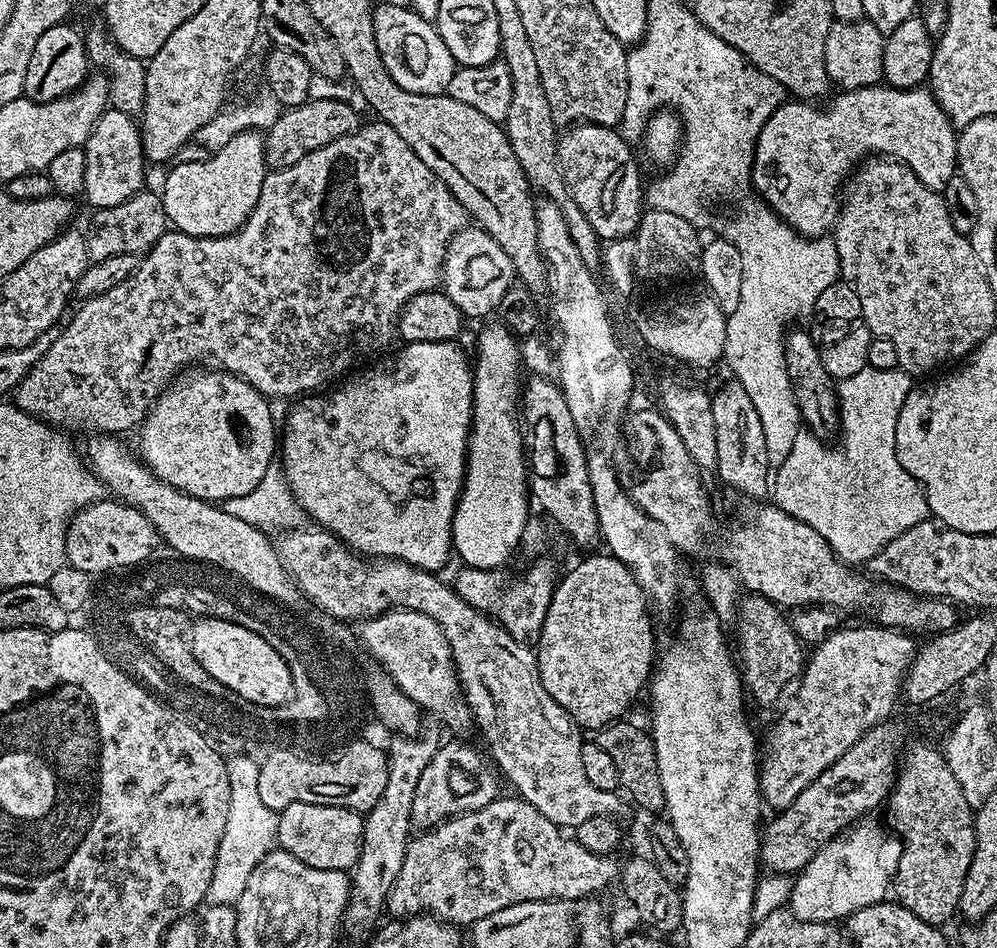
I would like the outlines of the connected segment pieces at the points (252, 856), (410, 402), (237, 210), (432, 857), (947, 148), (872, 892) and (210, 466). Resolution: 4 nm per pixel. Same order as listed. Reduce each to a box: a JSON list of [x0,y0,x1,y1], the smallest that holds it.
[[207,754,279,906],[282,340,474,573],[162,130,266,236],[387,798,618,926],[752,82,957,238],[790,823,904,924],[135,370,278,502]]

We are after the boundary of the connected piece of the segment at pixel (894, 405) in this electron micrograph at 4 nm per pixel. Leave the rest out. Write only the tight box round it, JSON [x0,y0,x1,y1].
[770,367,929,566]

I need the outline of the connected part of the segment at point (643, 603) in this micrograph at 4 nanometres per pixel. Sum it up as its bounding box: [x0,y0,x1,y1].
[534,554,658,730]

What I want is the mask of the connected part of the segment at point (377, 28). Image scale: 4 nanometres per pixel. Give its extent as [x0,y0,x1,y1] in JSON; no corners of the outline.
[372,2,458,96]

